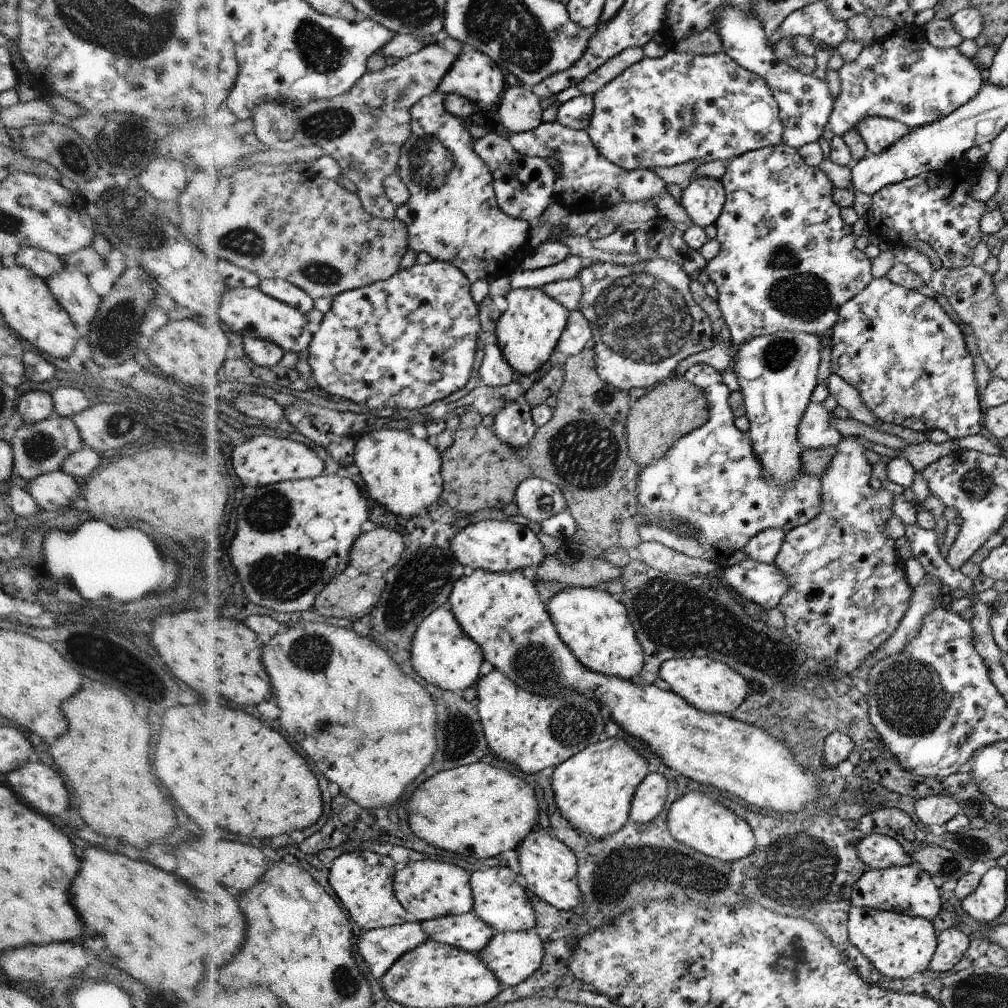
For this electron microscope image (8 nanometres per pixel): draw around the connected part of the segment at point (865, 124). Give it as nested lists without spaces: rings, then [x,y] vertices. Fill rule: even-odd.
[[[870,116],[860,120],[855,129],[867,145],[868,153],[880,154],[882,150],[906,136],[911,129],[903,122],[886,117]]]

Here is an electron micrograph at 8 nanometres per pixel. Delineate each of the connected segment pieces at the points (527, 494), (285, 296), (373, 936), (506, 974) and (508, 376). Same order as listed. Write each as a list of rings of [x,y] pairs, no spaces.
[[[538,477],[523,480],[516,489],[515,498],[520,514],[532,522],[546,521],[567,506],[560,487]]]
[[[266,279],[262,281],[260,287],[266,294],[303,310],[307,315],[316,308],[314,297],[307,290],[300,288],[289,280]]]
[[[413,919],[402,926],[364,932],[359,942],[359,952],[370,965],[373,976],[382,980],[404,954],[422,946],[429,939],[422,923]]]
[[[532,928],[526,932],[496,933],[477,955],[503,988],[520,984],[540,968],[544,946]]]
[[[490,340],[480,353],[481,365],[478,370],[482,385],[501,387],[516,379],[516,372],[506,362],[502,350],[495,340]]]

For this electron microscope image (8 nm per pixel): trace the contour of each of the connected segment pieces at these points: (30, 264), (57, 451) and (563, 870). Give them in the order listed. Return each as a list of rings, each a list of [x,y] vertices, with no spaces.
[[[37,248],[18,249],[14,260],[18,266],[30,270],[42,280],[48,280],[54,272],[67,269],[62,257]]]
[[[59,415],[50,416],[36,424],[23,423],[16,430],[10,444],[13,452],[13,473],[28,482],[40,474],[60,470],[70,454],[85,446],[72,418]]]
[[[548,829],[530,830],[514,850],[527,891],[534,893],[540,900],[546,900],[550,906],[556,906],[558,910],[570,910],[580,902],[578,859]]]

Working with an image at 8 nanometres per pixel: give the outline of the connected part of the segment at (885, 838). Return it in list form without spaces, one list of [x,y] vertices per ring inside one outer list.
[[[878,833],[859,836],[856,848],[860,859],[872,869],[910,866],[913,864],[911,855],[903,846],[888,835]]]

